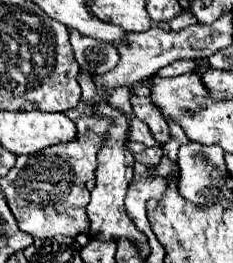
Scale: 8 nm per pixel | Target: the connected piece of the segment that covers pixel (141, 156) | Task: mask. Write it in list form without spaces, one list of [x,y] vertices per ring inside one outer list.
[[[153,147],[153,149],[145,149],[145,151],[141,151],[141,153],[137,153],[135,155],[135,159],[139,161],[139,163],[143,163],[145,167],[149,167],[149,165],[157,165],[159,161],[161,161],[161,147]]]

